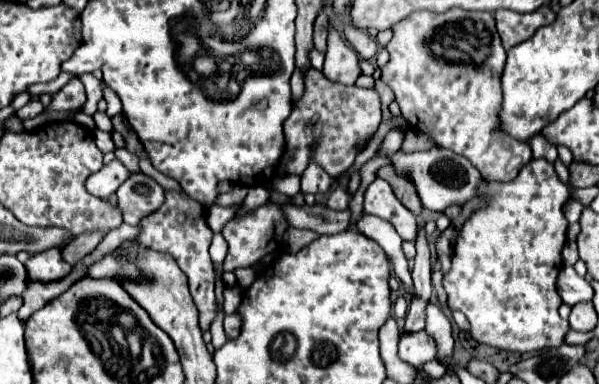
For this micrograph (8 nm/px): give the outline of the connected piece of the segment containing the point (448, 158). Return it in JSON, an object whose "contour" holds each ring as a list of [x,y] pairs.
{"contour":[[[432,147],[428,151],[416,151],[416,153],[402,153],[396,151],[392,157],[394,169],[398,169],[400,175],[406,175],[416,183],[416,191],[420,195],[420,201],[426,209],[432,211],[446,211],[450,205],[464,205],[466,201],[478,197],[478,187],[482,183],[482,175],[468,163],[468,159],[440,147]]]}

